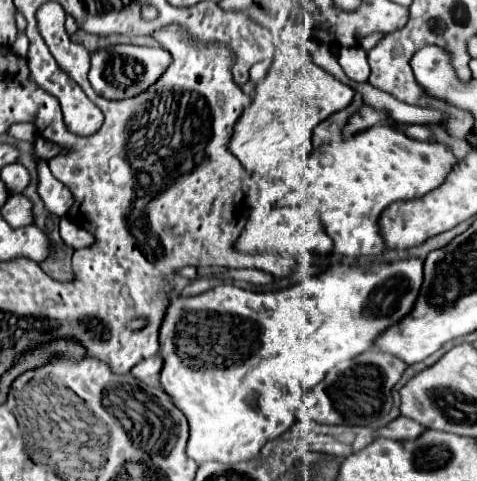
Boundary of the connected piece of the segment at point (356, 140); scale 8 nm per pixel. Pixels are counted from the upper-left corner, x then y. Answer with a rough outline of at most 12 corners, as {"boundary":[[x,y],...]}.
{"boundary":[[374,125],[324,145],[286,205],[318,199],[334,253],[380,255],[378,217],[460,159]]}

